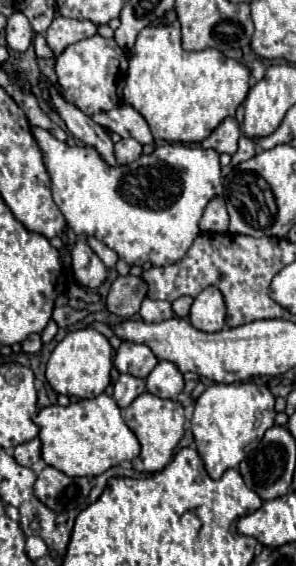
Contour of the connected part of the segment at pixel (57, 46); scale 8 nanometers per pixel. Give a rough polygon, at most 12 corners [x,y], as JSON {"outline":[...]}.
{"outline":[[57,16],[45,38],[59,54],[95,34],[89,20],[69,20]]}

